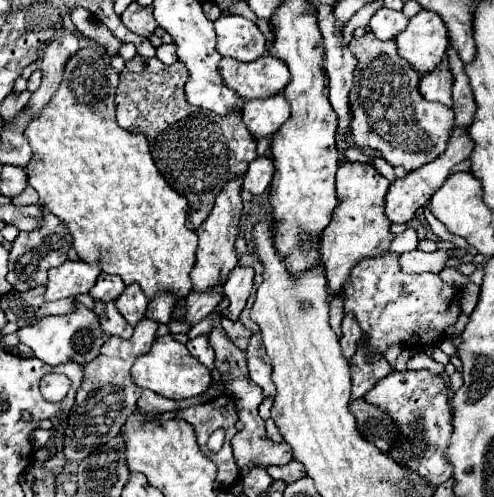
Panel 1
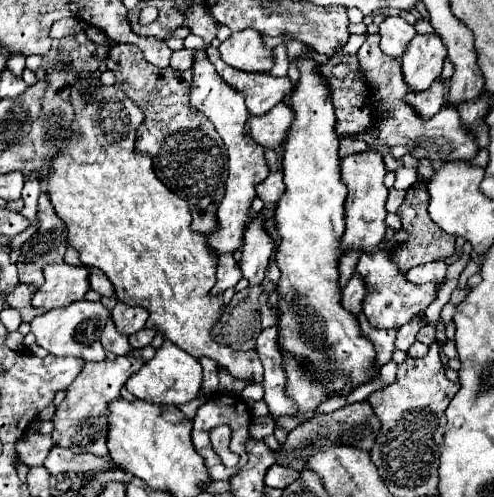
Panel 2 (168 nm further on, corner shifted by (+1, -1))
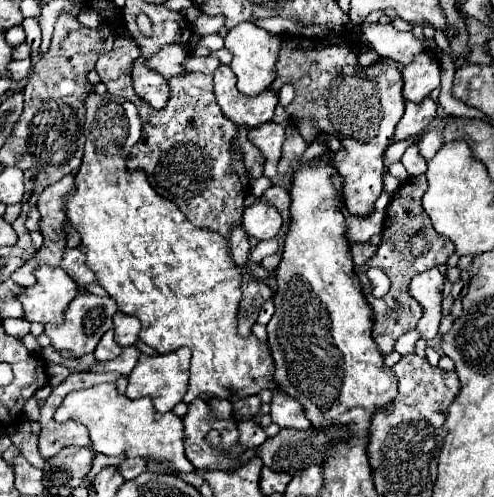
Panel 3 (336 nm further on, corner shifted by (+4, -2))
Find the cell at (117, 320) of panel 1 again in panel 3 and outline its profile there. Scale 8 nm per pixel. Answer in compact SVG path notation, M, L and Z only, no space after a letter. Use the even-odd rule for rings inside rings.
M109 330L109 332L101 338L101 342L97 344L97 348L95 348L93 354L95 354L95 358L97 358L99 362L113 360L113 358L117 358L117 356L121 354L121 346L117 346L115 340L113 340L113 330Z

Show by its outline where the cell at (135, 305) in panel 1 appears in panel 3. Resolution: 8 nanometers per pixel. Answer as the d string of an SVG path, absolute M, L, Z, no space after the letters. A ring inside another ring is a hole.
M117 312L115 320L113 320L113 330L115 330L115 342L119 346L131 346L139 338L141 322L135 316L127 316L123 312Z

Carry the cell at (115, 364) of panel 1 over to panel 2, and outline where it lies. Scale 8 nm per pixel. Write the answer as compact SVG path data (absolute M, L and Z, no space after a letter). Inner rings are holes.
M130 355L116 357L116 361L100 361L100 363L86 363L82 373L74 379L74 383L66 389L66 399L56 407L52 415L54 431L52 439L58 447L72 449L74 453L92 453L92 455L108 455L106 447L106 409L108 403L120 397L120 389L142 367L140 359Z

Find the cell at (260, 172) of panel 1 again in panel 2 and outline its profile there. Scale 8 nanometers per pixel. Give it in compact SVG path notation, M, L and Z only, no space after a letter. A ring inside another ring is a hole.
M278 171L278 173L270 173L270 175L266 177L266 181L256 187L256 191L258 191L258 197L260 197L266 205L276 205L278 199L282 197L282 193L286 191L284 181L282 181L282 173L280 173L280 171Z

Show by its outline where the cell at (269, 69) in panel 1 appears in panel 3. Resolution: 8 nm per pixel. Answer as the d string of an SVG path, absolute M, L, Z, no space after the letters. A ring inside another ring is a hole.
M221 64L215 72L215 98L227 118L231 118L237 126L255 128L259 124L271 122L273 112L279 100L275 90L267 88L259 96L243 96L237 92L235 74L229 66Z

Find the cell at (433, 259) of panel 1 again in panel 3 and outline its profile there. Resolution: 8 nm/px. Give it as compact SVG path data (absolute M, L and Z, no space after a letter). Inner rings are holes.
M429 268L411 278L409 294L421 304L423 318L417 322L417 330L421 338L433 340L441 322L441 290L443 290L443 274L437 268Z

